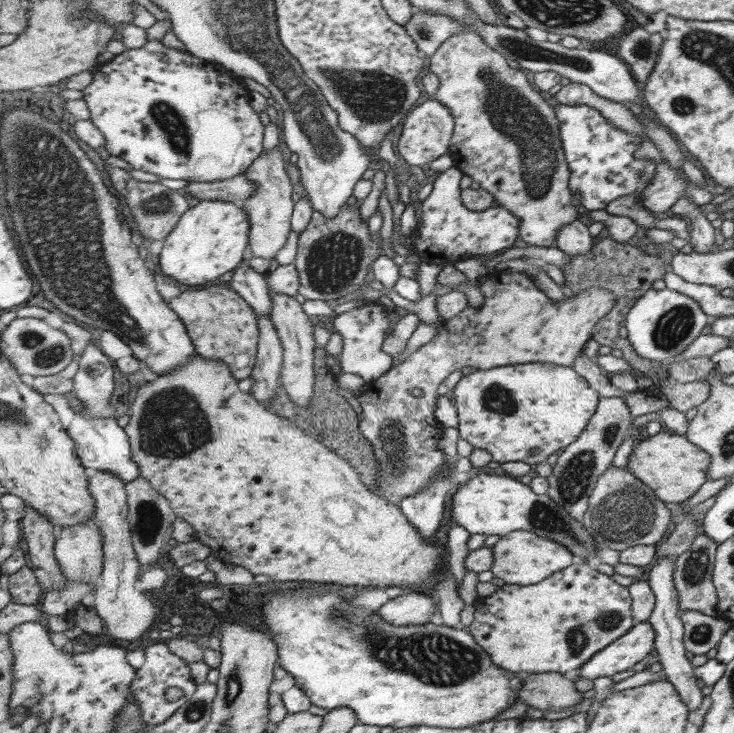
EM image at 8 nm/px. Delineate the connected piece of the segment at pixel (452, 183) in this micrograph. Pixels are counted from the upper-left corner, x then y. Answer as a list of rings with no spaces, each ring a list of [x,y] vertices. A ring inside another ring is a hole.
[[[457,166],[443,171],[434,181],[433,192],[422,203],[421,221],[419,229],[411,233],[413,252],[425,262],[441,264],[443,266],[465,260],[471,257],[483,258],[486,254],[495,254],[499,250],[506,250],[511,246],[520,244],[520,218],[507,208],[498,204],[496,207],[488,208],[484,211],[469,210],[464,205],[462,198],[461,180],[463,180],[464,171]]]

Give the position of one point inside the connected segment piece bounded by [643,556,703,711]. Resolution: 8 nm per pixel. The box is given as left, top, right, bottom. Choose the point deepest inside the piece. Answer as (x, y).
(668, 649)

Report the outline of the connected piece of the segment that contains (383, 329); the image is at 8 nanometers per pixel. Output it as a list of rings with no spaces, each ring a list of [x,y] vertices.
[[[367,302],[363,306],[336,316],[333,322],[335,333],[343,336],[343,353],[340,356],[342,373],[357,374],[365,382],[369,382],[377,381],[391,371],[394,358],[385,352],[384,344],[389,334],[393,332],[395,323],[391,312],[377,302]]]

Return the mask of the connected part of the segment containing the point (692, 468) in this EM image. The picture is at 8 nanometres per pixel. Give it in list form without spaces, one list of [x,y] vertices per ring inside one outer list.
[[[661,432],[638,439],[629,455],[628,467],[666,505],[674,506],[692,497],[706,481],[710,456],[688,442],[684,436]]]

